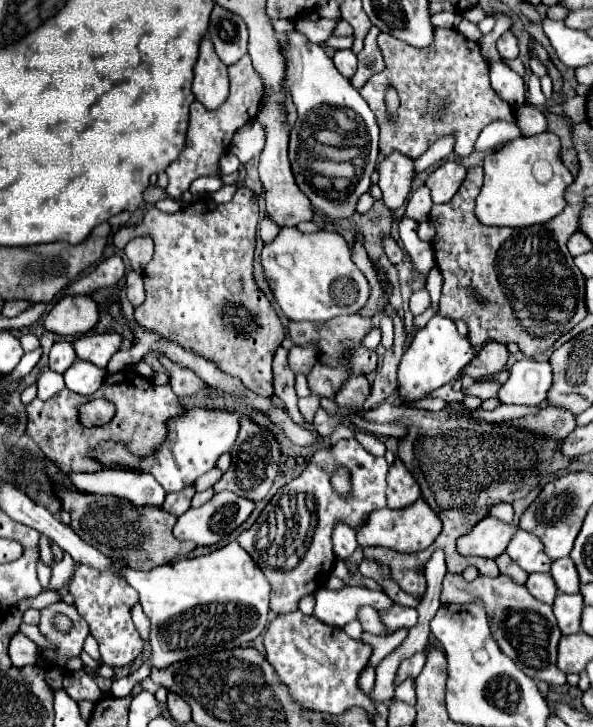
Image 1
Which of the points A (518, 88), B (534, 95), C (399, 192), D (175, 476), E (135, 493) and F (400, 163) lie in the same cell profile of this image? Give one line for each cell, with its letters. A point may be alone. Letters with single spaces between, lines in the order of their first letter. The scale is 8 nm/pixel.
A
B
C F
D
E

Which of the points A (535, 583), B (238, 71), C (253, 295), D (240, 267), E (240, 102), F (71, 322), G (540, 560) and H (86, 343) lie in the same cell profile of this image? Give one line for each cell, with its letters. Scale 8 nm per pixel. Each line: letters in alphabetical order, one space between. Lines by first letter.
A
B E
C D
F
G
H

